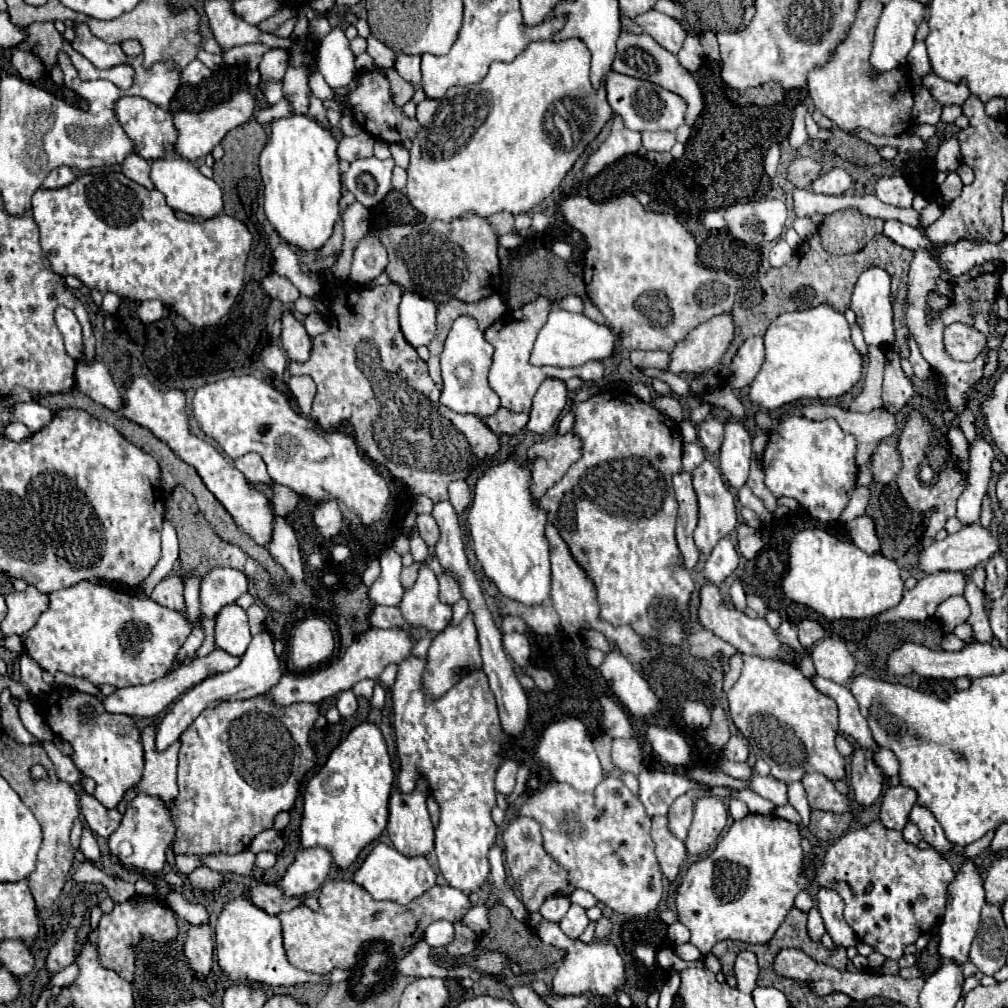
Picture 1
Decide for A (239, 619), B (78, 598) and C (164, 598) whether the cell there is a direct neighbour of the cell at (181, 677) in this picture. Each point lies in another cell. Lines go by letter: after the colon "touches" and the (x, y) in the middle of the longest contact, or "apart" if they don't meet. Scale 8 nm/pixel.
A: touches (227, 652)
B: touches (146, 683)
C: apart

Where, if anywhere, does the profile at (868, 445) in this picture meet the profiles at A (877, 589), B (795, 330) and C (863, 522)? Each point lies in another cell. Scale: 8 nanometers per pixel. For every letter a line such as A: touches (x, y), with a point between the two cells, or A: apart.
A: apart
B: touches (824, 400)
C: apart

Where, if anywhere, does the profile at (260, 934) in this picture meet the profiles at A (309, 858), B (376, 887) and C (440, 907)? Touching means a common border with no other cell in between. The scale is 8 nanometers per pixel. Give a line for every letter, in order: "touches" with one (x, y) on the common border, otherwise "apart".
A: apart
B: apart
C: touches (298, 967)

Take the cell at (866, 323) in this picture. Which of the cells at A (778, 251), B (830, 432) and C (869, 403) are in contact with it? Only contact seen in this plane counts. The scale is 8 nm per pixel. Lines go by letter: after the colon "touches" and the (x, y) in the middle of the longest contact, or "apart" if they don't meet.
A: apart
B: apart
C: touches (876, 346)

